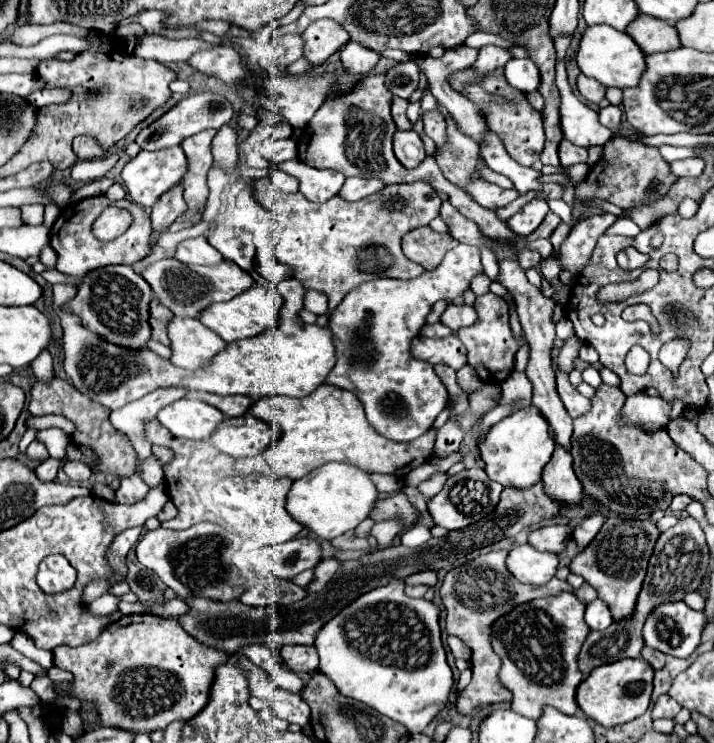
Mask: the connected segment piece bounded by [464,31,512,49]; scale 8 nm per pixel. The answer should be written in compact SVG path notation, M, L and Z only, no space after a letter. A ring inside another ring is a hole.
M476 31L476 33L472 33L472 35L464 41L464 45L478 49L478 47L486 47L486 45L510 47L512 43L510 43L510 41L506 41L506 39L502 39L500 35L494 35L494 33L480 33L480 31Z

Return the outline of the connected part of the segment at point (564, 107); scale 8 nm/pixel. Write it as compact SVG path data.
M564 61L556 65L556 87L560 91L560 127L564 139L580 147L604 145L606 141L610 141L612 133L608 127L600 125L598 113L572 93L572 87L566 79Z

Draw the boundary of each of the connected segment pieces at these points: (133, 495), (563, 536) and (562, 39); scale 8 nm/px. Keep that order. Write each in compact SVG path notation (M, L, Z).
M132 475L126 479L120 479L120 487L116 491L116 503L120 505L132 505L138 503L140 499L144 499L144 495L148 493L148 485L140 479L140 475Z
M570 525L540 527L528 535L528 543L532 547L536 547L538 551L550 551L550 553L560 553L570 539L572 539Z
M560 35L560 37L556 37L554 40L554 45L556 49L556 60L559 61L566 57L566 51L570 45L571 36L568 35Z

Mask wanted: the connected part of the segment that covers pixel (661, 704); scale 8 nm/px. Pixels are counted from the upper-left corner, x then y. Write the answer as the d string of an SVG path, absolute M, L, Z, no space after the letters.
M660 695L658 701L654 703L654 709L652 709L652 719L674 719L678 715L682 707L670 697L670 695Z

